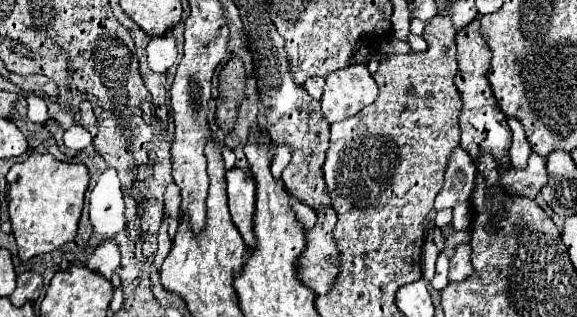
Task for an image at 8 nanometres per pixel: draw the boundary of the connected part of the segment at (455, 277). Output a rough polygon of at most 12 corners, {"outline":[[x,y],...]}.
{"outline":[[471,243],[455,247],[449,281],[463,281],[473,273]]}

